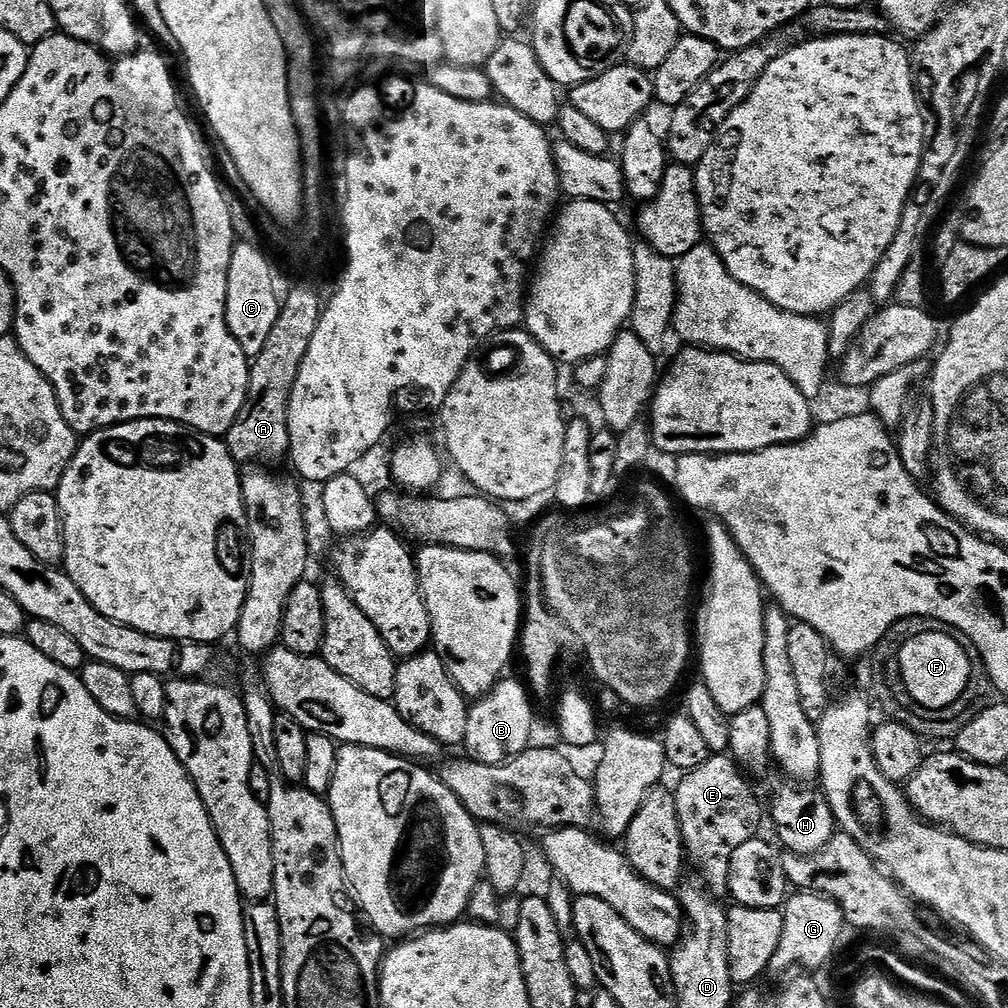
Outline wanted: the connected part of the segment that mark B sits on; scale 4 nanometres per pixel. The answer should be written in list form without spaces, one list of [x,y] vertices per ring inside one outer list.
[[[500,679],[491,692],[479,697],[468,709],[463,747],[468,748],[467,755],[471,759],[483,764],[504,764],[525,752],[533,743],[533,697],[519,679],[518,681],[508,679]]]

